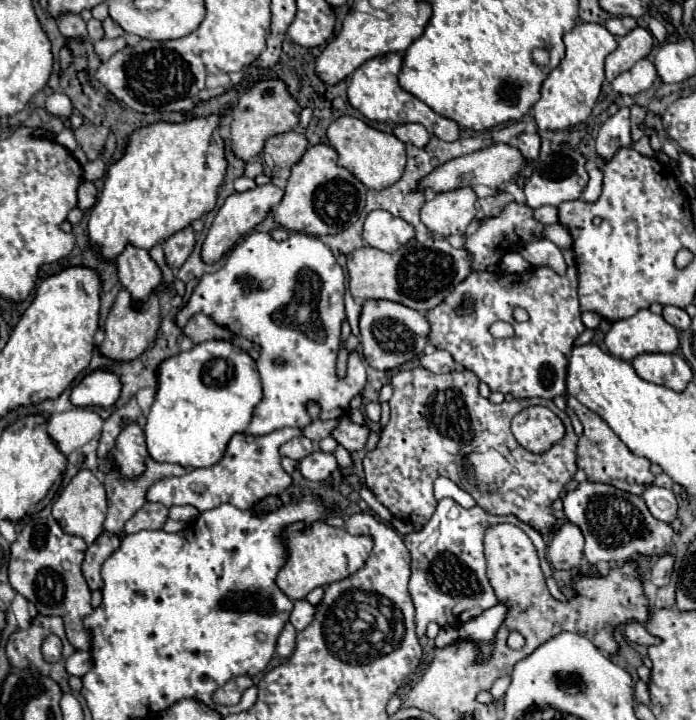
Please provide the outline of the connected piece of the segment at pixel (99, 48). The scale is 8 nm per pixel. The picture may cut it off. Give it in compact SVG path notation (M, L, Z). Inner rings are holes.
M123 36L113 38L113 40L101 38L101 40L97 40L93 46L95 46L95 52L97 52L97 56L99 56L101 60L109 60L113 54L117 54L119 50L123 50L123 48L127 46L127 40L125 40Z

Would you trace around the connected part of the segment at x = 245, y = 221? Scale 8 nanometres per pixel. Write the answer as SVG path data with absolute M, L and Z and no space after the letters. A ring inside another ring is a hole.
M269 182L265 186L255 186L253 190L247 190L247 192L241 192L241 194L231 194L225 204L221 206L221 210L217 212L209 232L207 232L207 238L203 242L203 252L201 252L201 258L211 264L211 262L217 262L225 252L229 252L239 238L243 238L245 234L249 234L265 216L267 212L271 210L271 206L275 206L281 198L283 198L283 188L279 188L277 184Z

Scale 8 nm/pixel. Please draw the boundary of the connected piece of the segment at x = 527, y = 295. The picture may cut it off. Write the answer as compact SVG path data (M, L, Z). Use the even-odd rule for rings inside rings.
M575 266L569 268L565 276L555 274L551 268L531 268L525 274L505 274L505 272L471 272L461 284L453 288L453 292L435 308L425 312L431 334L429 344L435 348L447 350L457 364L477 374L481 382L485 382L491 392L513 394L513 398L555 398L565 394L565 378L567 378L567 354L571 354L577 336L585 330L581 322L579 310L579 294L577 294L577 270ZM466 298L475 304L475 314L467 318L459 318L453 310L465 302ZM521 306L529 314L529 322L517 322L513 318L513 310ZM497 320L509 322L515 330L511 338L493 338L489 334L489 326Z

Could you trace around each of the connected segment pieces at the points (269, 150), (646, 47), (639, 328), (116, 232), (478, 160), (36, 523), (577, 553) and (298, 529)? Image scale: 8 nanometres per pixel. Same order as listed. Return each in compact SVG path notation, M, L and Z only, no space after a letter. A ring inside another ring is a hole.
M289 130L269 138L265 142L263 154L259 156L263 164L263 174L277 182L285 182L291 174L291 166L299 162L305 150L307 150L307 138L301 132ZM267 158L273 160L273 166L267 164Z
M633 28L627 36L617 38L617 48L605 58L605 82L609 84L611 78L629 70L637 60L645 58L651 52L653 36L647 28Z
M649 308L613 322L605 334L605 346L615 358L633 360L643 352L675 352L679 346L677 328Z
M221 114L191 118L179 124L153 122L149 126L137 128L129 136L123 156L107 170L103 190L89 216L89 238L91 242L95 242L95 248L101 248L103 258L115 260L125 244L151 250L155 244L163 242L163 238L183 230L195 218L201 218L205 212L213 210L219 186L225 180L227 172L225 142L219 134L221 122Z
M493 144L489 148L477 150L473 154L463 156L463 158L455 158L455 160L447 162L447 164L435 168L427 178L423 178L421 186L423 188L433 188L435 192L447 192L447 190L455 190L455 188L461 188L461 186L501 188L509 192L515 201L525 204L525 196L522 188L519 187L516 181L511 180L511 178L515 174L519 174L521 170L525 170L527 166L529 166L529 160L515 146L509 146L509 144Z
M55 518L31 520L23 526L17 540L11 544L9 558L9 582L27 600L31 600L39 614L59 616L65 622L65 632L69 642L77 650L91 648L91 634L83 626L87 614L91 614L91 590L81 574L81 562L87 544L79 536L65 534Z
M565 520L555 532L547 546L549 562L557 570L577 568L583 558L583 532L569 520Z
M305 522L289 524L281 530L281 538L287 548L287 562L279 570L275 582L291 600L305 598L317 586L327 586L351 576L373 550L371 536L353 536L345 528L335 528L325 522L313 522L309 526Z

